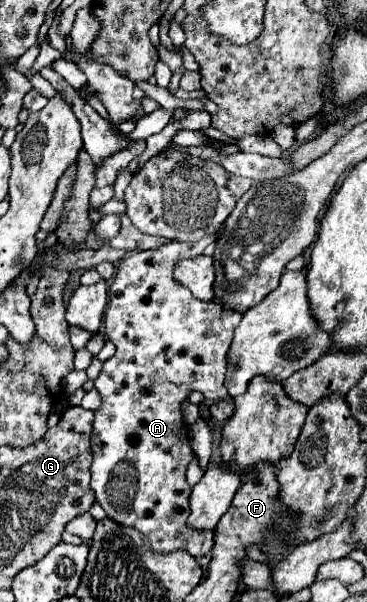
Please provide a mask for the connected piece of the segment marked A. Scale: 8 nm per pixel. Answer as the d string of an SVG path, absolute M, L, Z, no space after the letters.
M206 235L204 239L196 241L196 243L178 243L174 241L174 245L162 245L158 249L148 249L148 251L134 251L128 253L126 259L118 261L118 273L116 277L110 281L108 285L108 305L106 305L106 315L104 315L104 335L116 345L116 353L102 363L102 371L98 375L98 379L94 381L94 389L100 393L102 397L102 405L98 407L98 411L94 411L94 425L92 425L92 437L90 437L90 445L92 445L92 491L96 497L96 503L102 505L102 509L106 511L108 519L114 519L114 523L122 523L124 527L134 527L138 531L142 531L142 535L146 535L146 539L150 541L150 551L158 551L158 553L170 553L170 551L178 551L178 549L186 549L192 557L202 557L204 553L208 553L214 545L214 533L212 531L194 531L186 525L186 517L190 515L190 505L188 505L188 497L190 497L190 485L186 483L186 469L192 461L192 449L190 449L188 428L185 427L180 405L186 401L186 397L192 391L200 391L202 395L208 397L208 401L218 401L218 399L226 399L226 387L224 387L224 375L226 375L226 351L230 347L232 341L232 333L234 327L240 323L242 313L236 311L226 311L226 307L222 307L222 303L218 301L200 301L192 295L190 289L186 289L184 285L180 285L174 279L174 267L178 263L178 259L194 259L198 255L204 253L204 249L214 243L216 237L214 235Z

